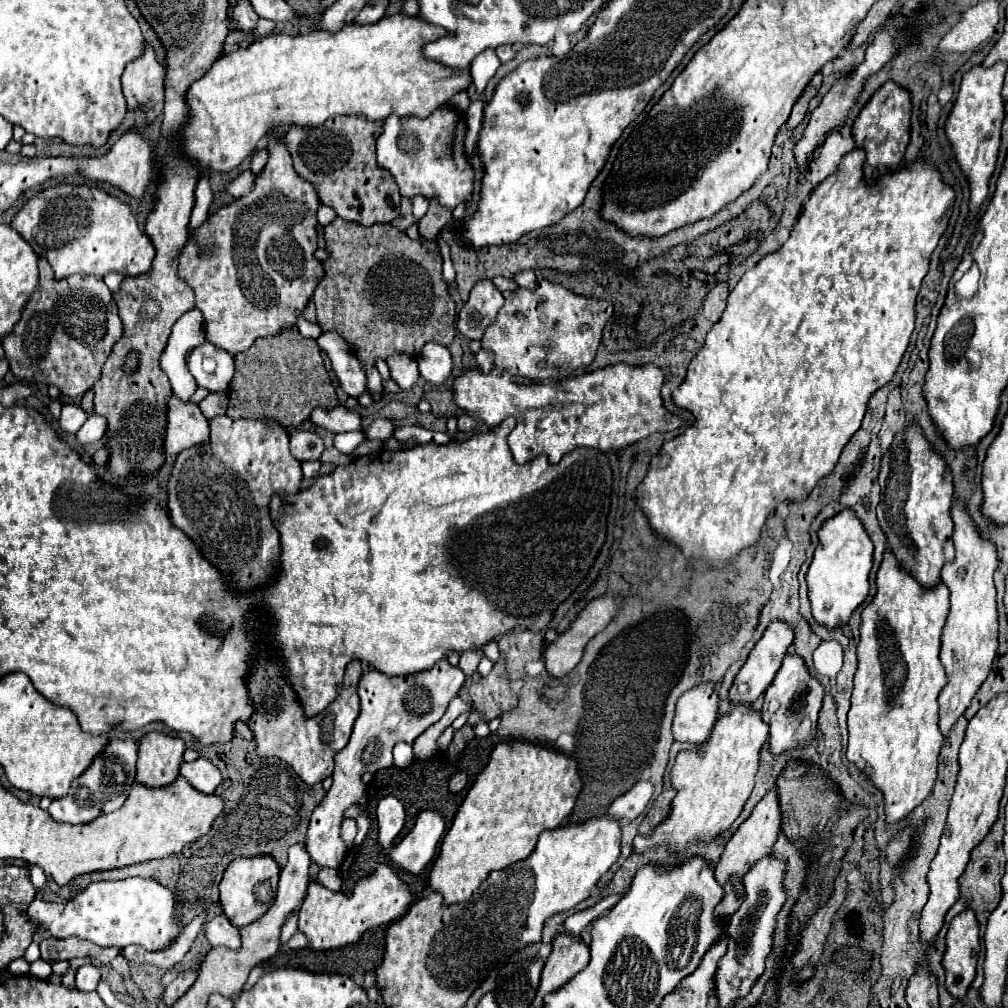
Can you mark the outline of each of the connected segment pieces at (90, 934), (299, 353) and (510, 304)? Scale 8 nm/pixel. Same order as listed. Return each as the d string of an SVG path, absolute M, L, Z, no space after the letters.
M128 877L122 881L98 881L78 891L68 903L48 903L40 897L30 903L30 919L38 929L48 929L54 937L80 937L98 945L114 945L124 949L128 945L144 945L148 951L166 949L182 931L174 917L172 893L154 879Z
M296 329L282 335L258 339L248 353L236 357L236 373L230 383L228 417L264 419L274 417L284 427L306 421L314 407L336 407L338 397L322 361L322 351L314 339L304 339Z
M548 279L536 281L534 291L506 291L498 319L482 337L482 347L496 353L496 369L526 379L566 379L578 367L590 365L614 307L608 301L576 295Z

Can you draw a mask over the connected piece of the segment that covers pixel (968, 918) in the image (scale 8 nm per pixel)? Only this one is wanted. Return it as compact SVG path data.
M966 909L952 919L946 935L946 945L948 945L944 955L946 989L954 997L964 997L970 983L976 977L978 953L982 949L980 929L974 911Z

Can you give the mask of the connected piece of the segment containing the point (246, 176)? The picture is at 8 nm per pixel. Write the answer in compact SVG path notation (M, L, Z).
M244 171L244 173L240 173L238 177L234 177L230 183L226 183L224 189L226 189L228 195L240 197L240 193L248 193L248 191L250 191L252 179L254 179L254 173L252 173L252 171Z

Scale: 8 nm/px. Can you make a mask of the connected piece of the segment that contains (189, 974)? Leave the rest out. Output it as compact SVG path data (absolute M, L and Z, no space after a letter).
M188 969L188 971L180 973L180 975L166 987L166 991L164 991L164 1003L166 1003L168 1007L172 1007L172 1005L176 1003L176 999L180 999L180 997L188 991L188 987L194 985L196 977L198 977L198 971L196 971L196 969Z

